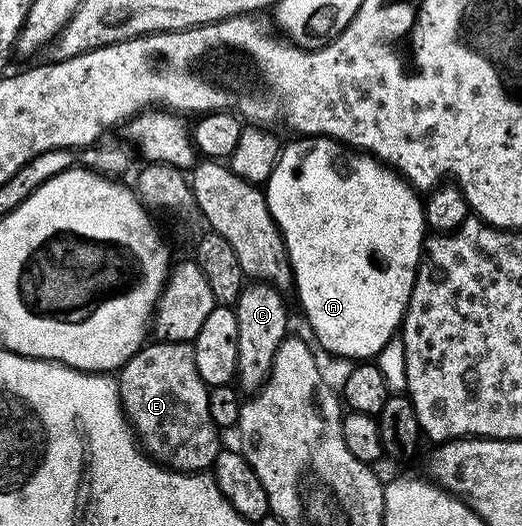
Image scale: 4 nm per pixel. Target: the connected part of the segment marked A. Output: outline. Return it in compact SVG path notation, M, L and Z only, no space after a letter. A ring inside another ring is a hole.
M299 137L293 139L280 150L273 174L265 182L264 193L267 206L274 221L282 232L286 243L287 254L290 257L294 292L297 291L299 303L303 313L311 325L322 347L336 353L339 357L355 357L351 359L375 359L385 347L385 343L396 336L402 326L403 314L407 311L407 304L415 286L415 272L419 270L419 258L423 251L425 240L425 222L423 220L423 201L420 194L411 188L410 183L400 177L390 165L372 157L366 151L349 151L342 141L335 141L331 137Z

